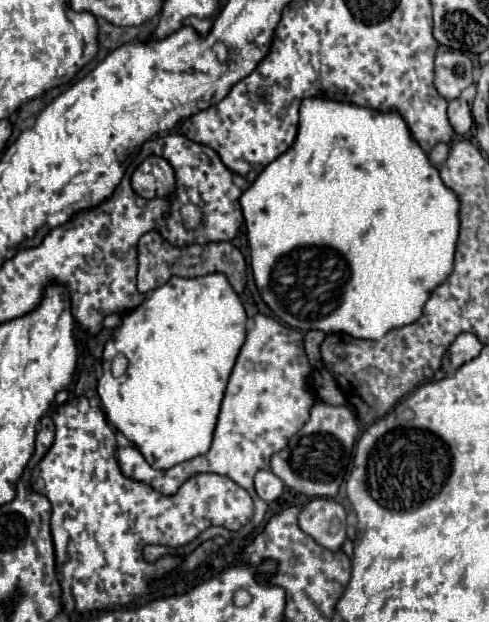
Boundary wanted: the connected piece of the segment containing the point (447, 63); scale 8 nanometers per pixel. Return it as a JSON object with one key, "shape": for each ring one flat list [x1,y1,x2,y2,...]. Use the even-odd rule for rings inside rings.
{"shape":[[440,51,434,61,434,86,445,100,455,100,473,82,473,64,465,52]]}

